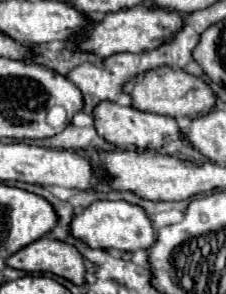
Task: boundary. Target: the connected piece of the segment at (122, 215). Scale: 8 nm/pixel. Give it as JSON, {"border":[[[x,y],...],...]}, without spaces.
{"border":[[[97,200],[91,206],[87,206],[83,212],[75,214],[69,224],[69,234],[81,242],[85,242],[89,248],[101,248],[101,250],[139,250],[149,248],[155,240],[155,230],[145,214],[143,208],[133,206],[125,200],[109,202],[109,200]]]}

